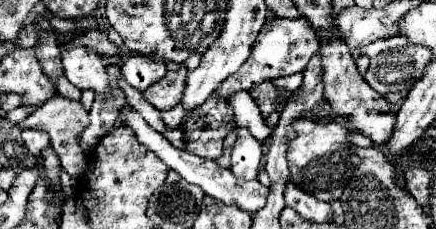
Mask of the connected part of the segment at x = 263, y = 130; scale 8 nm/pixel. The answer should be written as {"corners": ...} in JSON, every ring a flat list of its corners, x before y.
{"corners":[[237,91,237,93,233,93,233,97,229,97,227,105,233,109,235,129,237,131,247,129,261,145,265,145,273,129,263,119,263,115,261,115,257,103,253,101,253,97,247,91]]}

